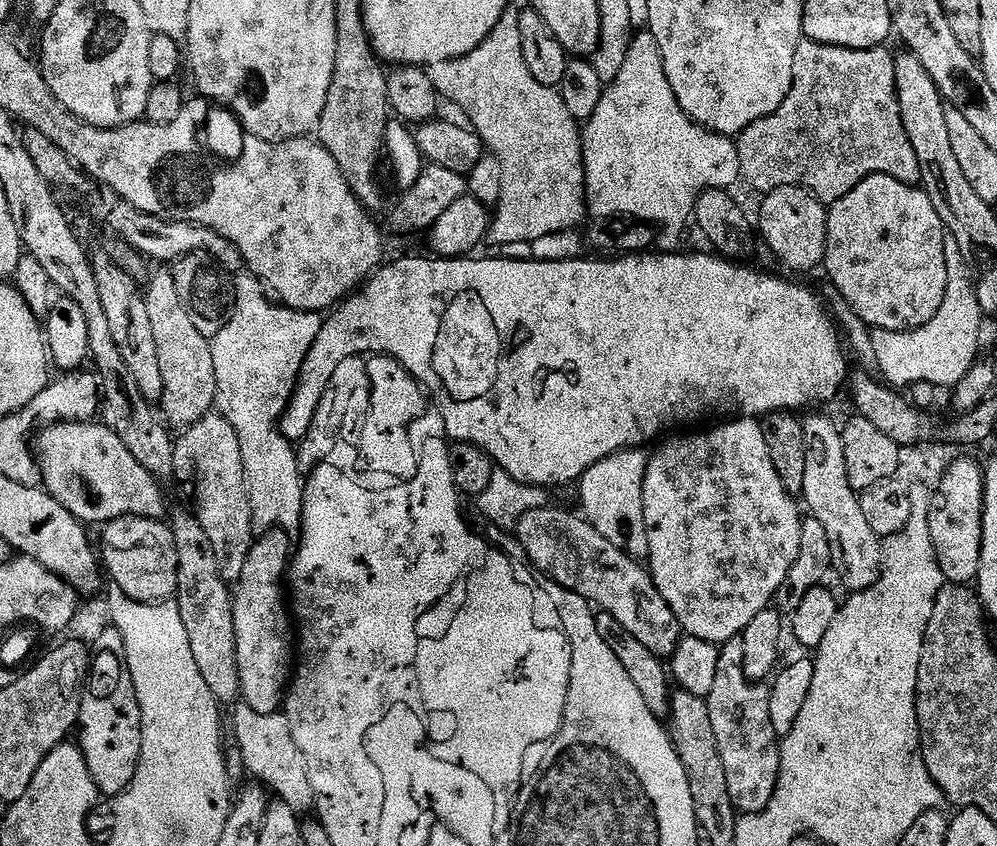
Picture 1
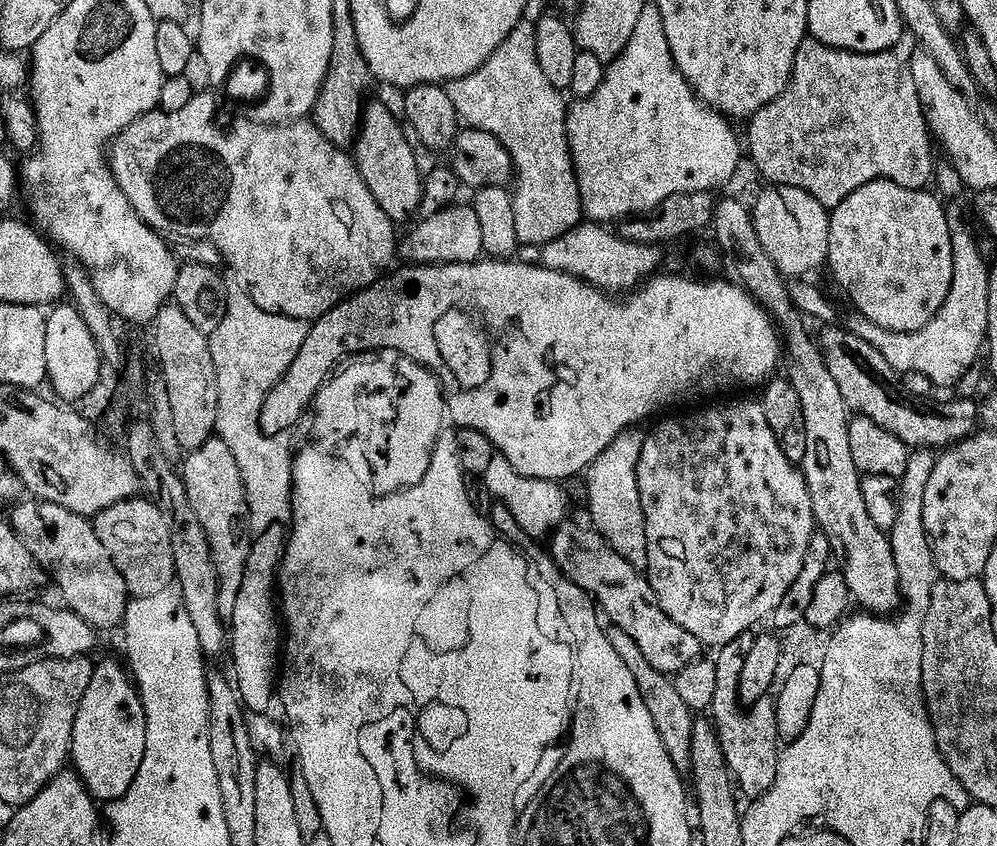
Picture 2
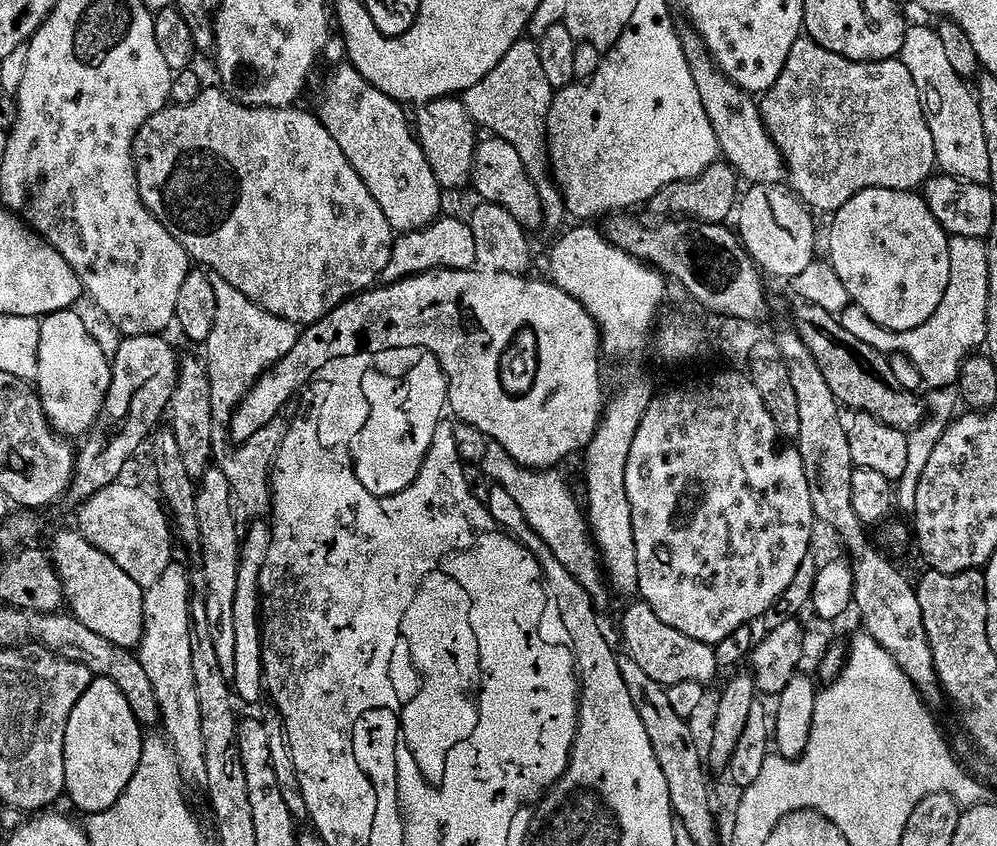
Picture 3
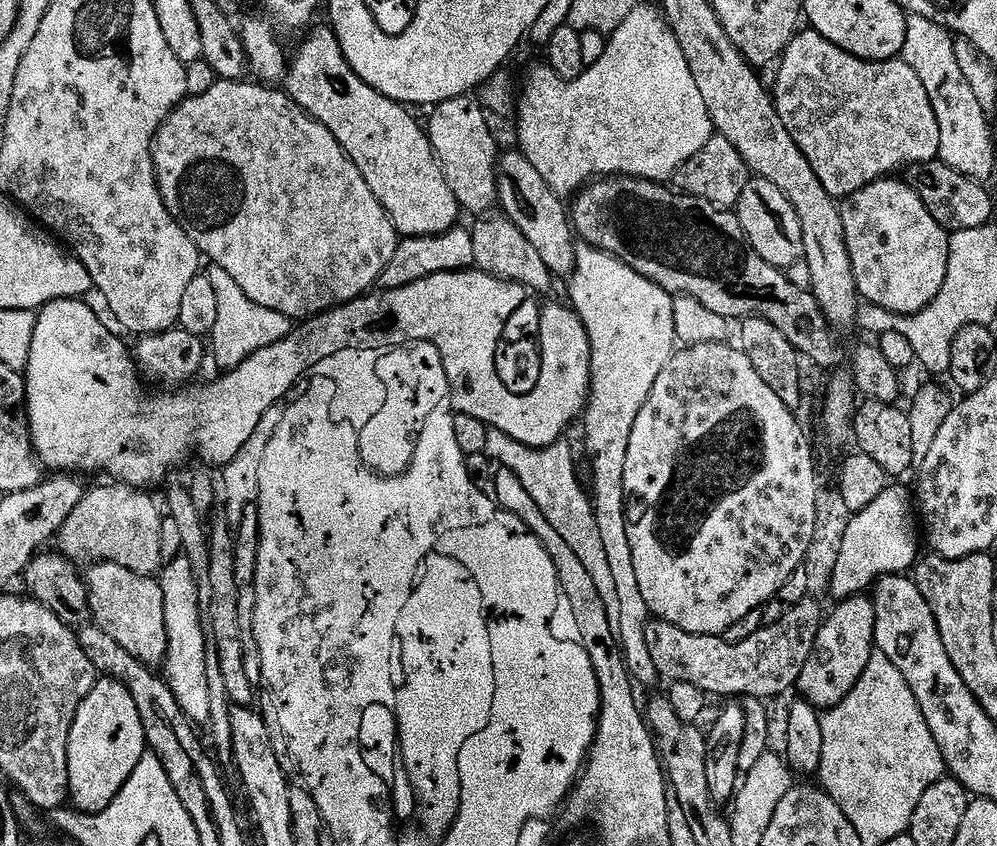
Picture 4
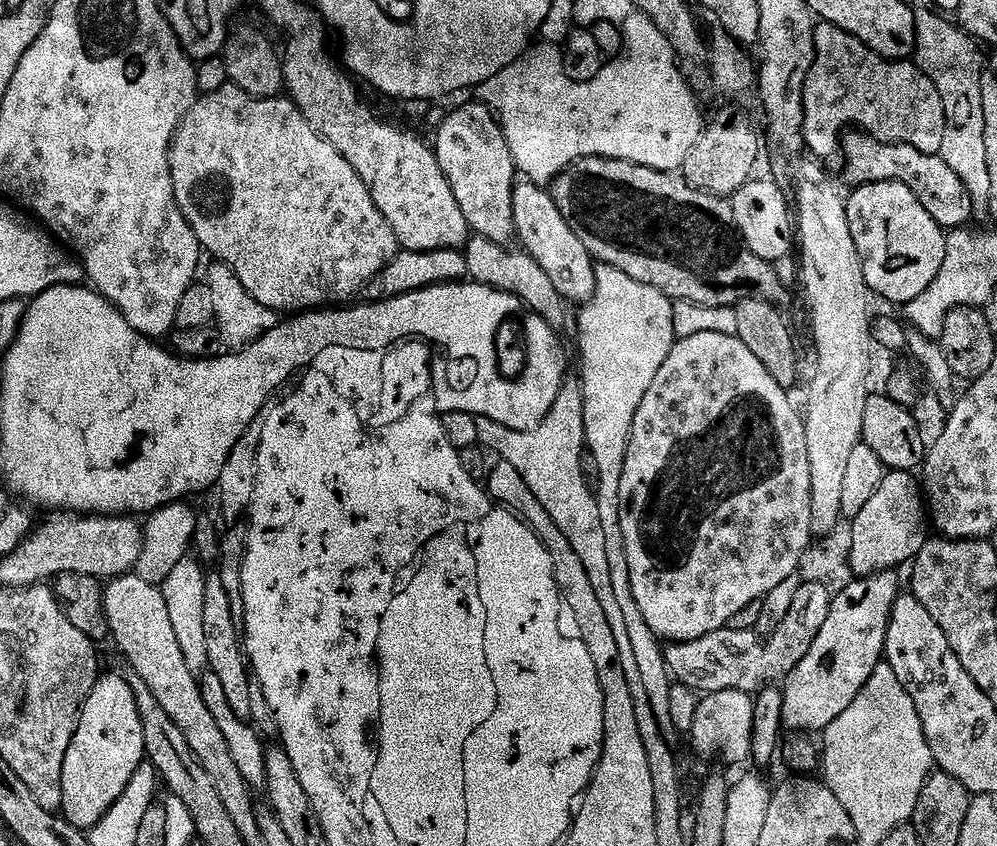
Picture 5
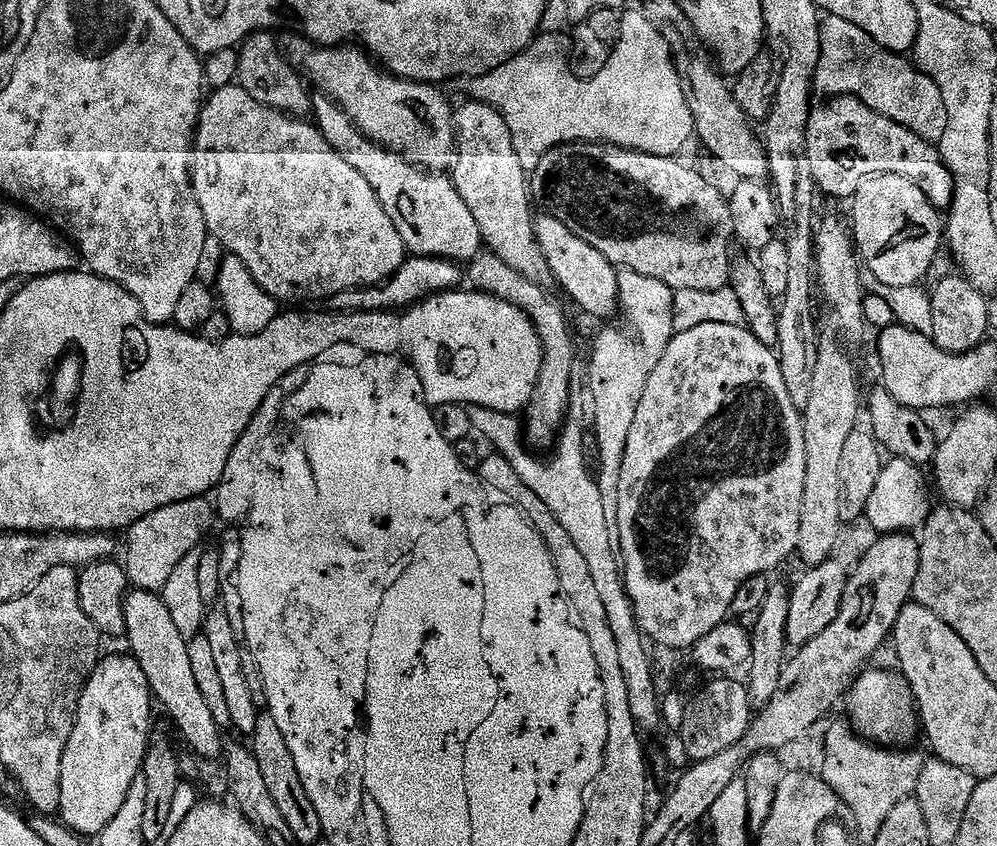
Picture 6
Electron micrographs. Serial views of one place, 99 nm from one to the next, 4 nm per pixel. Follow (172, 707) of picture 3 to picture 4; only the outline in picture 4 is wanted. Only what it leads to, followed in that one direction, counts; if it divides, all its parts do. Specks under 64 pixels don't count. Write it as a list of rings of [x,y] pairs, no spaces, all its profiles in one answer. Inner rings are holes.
[[[183,554],[169,559],[158,576],[164,603],[166,651],[162,657],[162,672],[172,688],[184,715],[207,717],[209,698],[206,690],[205,651],[206,626],[202,621],[202,588],[194,578],[194,570]]]

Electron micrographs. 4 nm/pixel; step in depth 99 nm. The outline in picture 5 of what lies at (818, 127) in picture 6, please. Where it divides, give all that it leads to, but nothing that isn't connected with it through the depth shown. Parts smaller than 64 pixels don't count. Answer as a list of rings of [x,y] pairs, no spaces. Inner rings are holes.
[[[848,130],[842,136],[842,156],[844,152],[845,185],[859,186],[862,184],[877,184],[883,180],[897,180],[906,186],[926,206],[926,214],[934,218],[945,230],[965,227],[974,215],[972,199],[958,174],[946,166],[940,155],[922,154],[909,144],[889,144],[887,140],[876,140],[873,136],[859,130]]]

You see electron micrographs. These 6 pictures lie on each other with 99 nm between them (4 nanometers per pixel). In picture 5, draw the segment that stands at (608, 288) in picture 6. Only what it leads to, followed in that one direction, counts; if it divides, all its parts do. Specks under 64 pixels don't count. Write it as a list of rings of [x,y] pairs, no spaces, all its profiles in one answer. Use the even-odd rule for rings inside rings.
[[[521,179],[517,183],[514,190],[514,226],[518,240],[524,243],[521,244],[523,251],[532,256],[534,262],[538,262],[538,266],[542,266],[542,270],[546,270],[550,282],[554,282],[558,294],[562,294],[565,301],[577,300],[577,302],[583,302],[591,298],[596,289],[597,261],[592,259],[592,255],[588,253],[586,246],[582,246],[582,242],[576,237],[574,230],[570,230],[566,218],[562,218],[562,210],[558,210],[552,193],[547,187],[526,179]]]

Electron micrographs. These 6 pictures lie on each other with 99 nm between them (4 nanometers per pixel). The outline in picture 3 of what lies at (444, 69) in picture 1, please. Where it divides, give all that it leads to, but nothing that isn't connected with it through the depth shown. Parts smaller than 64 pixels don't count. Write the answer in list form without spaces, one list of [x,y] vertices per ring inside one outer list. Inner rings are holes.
[[[522,38],[510,46],[510,54],[478,82],[462,94],[462,99],[470,118],[481,129],[489,128],[497,140],[510,142],[518,150],[530,178],[538,186],[538,194],[544,207],[544,224],[556,228],[566,220],[564,195],[561,194],[555,179],[550,175],[548,155],[548,115],[552,109],[554,89],[542,70],[540,46],[535,39]]]

